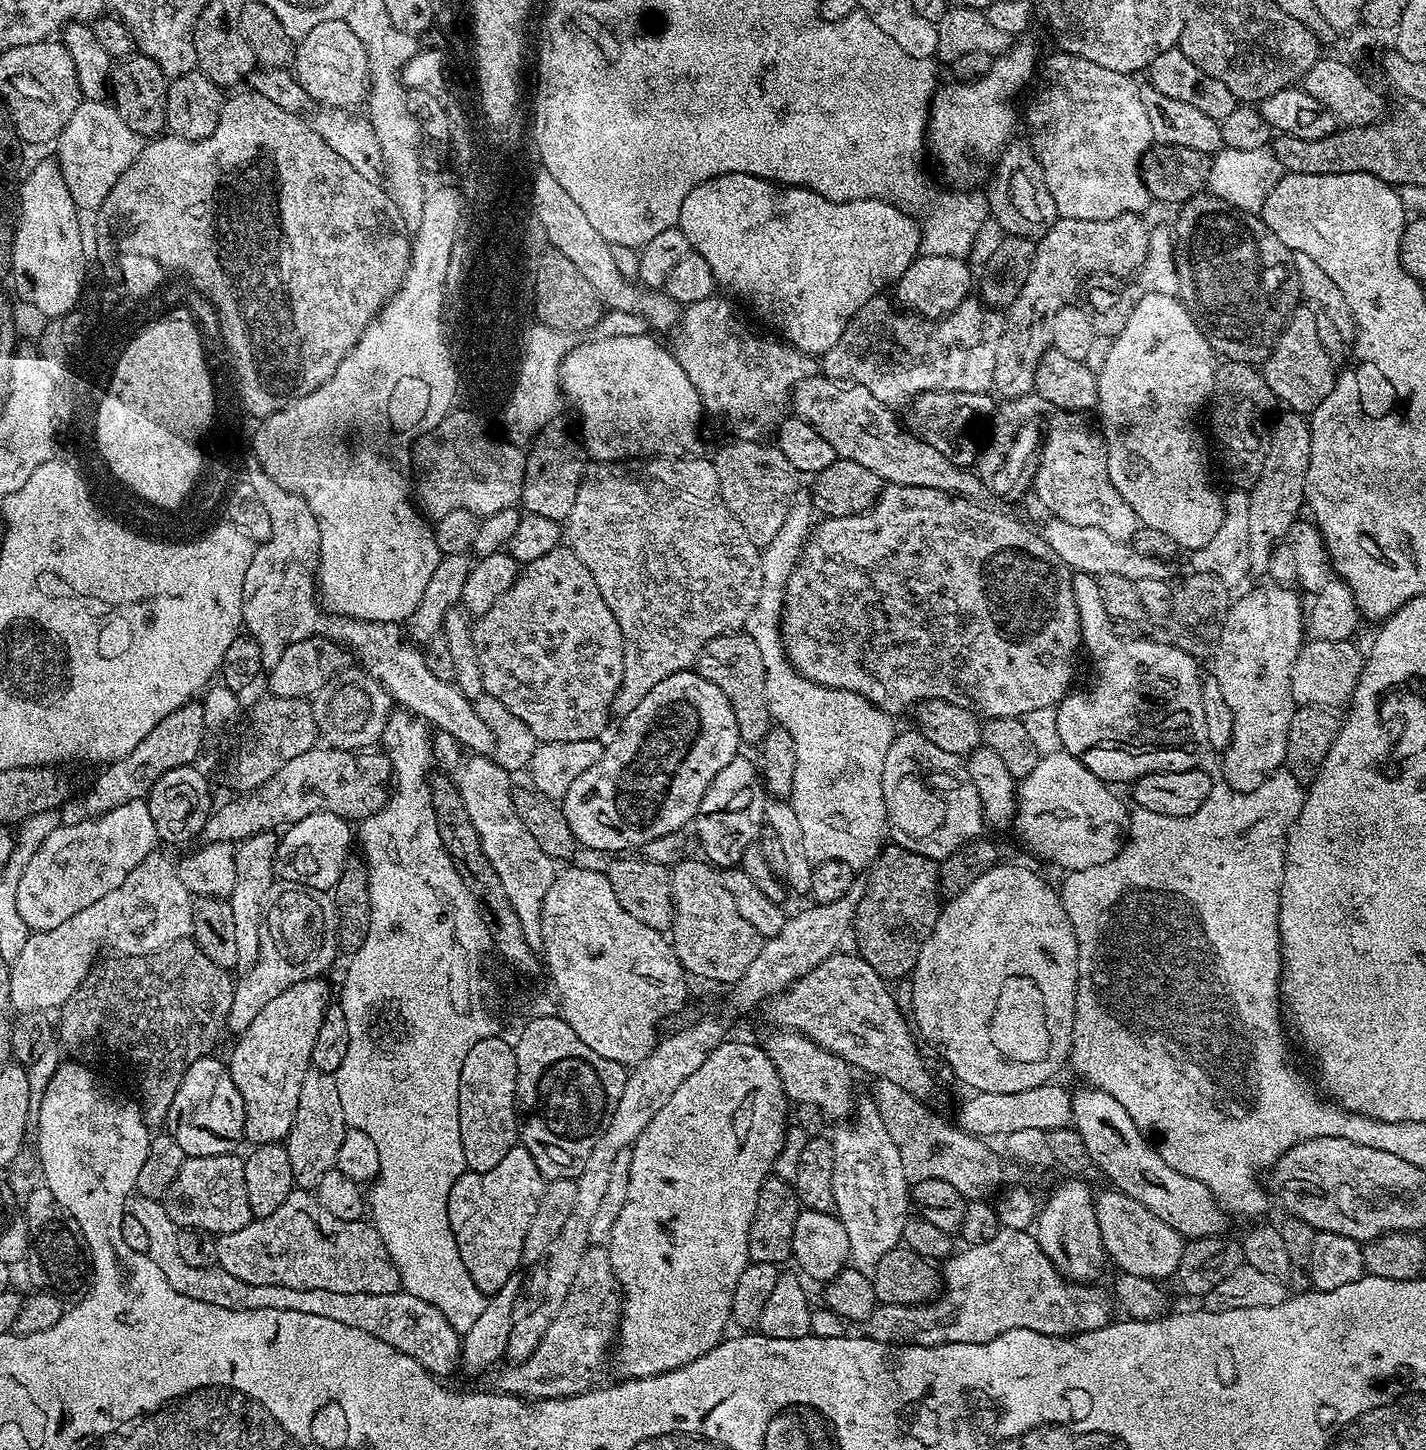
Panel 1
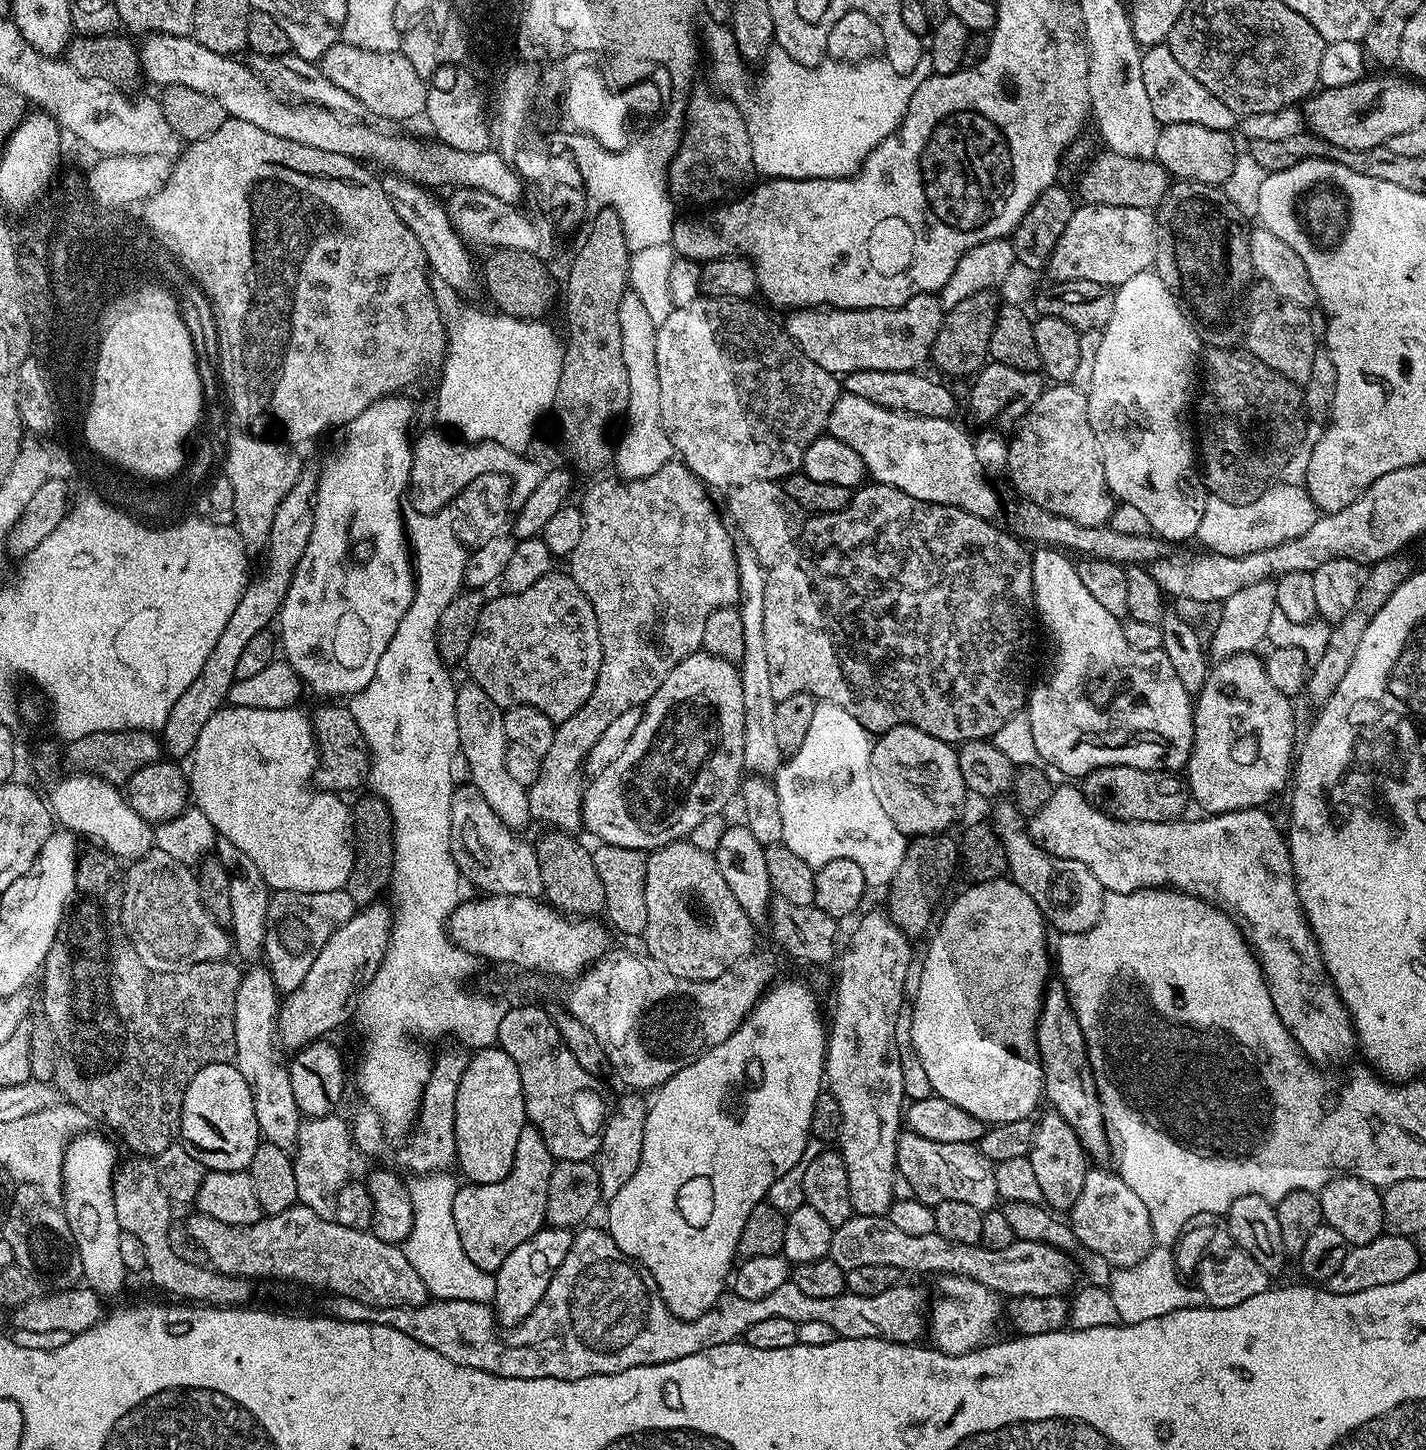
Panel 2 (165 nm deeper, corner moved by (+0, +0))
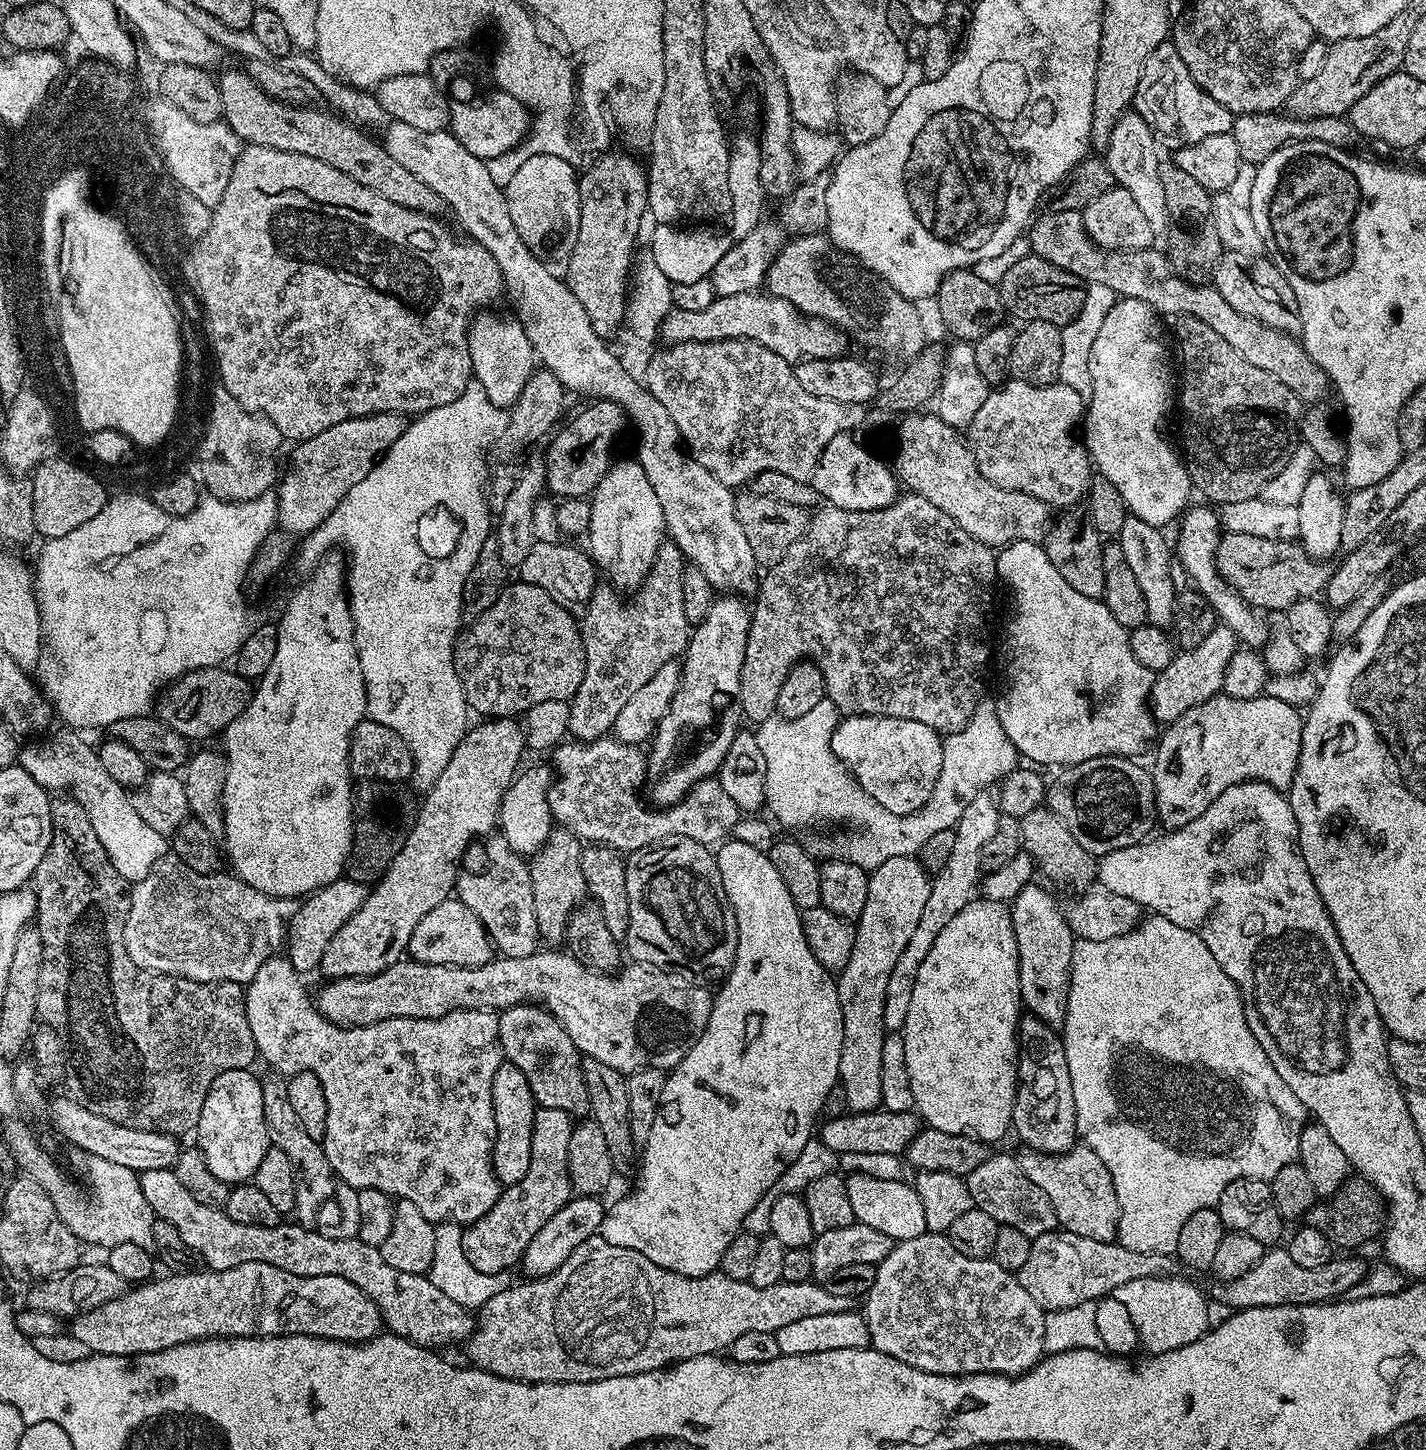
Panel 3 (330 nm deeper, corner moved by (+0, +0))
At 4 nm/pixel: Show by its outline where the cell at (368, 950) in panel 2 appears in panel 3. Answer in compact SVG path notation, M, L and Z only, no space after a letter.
M488 718L480 722L477 728L476 725L469 727L458 750L454 750L454 758L446 762L446 770L442 770L432 787L423 793L424 804L422 800L411 821L402 850L394 854L394 862L390 862L382 879L371 885L366 902L362 902L362 906L358 906L356 913L344 923L342 930L338 930L334 938L330 938L330 946L326 946L326 954L322 954L319 975L324 975L328 980L363 978L378 974L401 960L408 951L408 943L418 922L422 922L422 918L430 914L434 906L453 895L458 869L468 845L477 838L487 837L497 827L500 804L518 775L521 767L520 755L523 752L526 752L526 745L524 729L519 719Z

